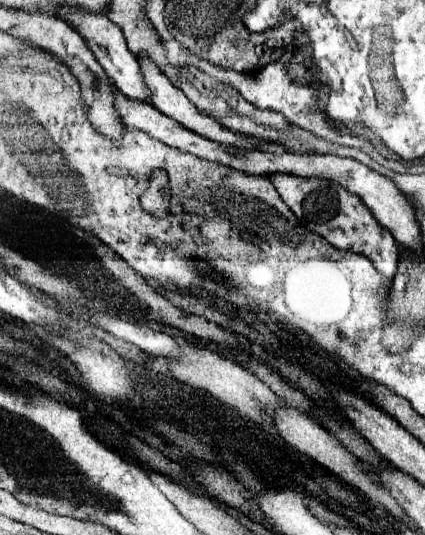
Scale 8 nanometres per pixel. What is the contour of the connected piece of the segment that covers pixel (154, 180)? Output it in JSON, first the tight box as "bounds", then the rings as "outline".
{"bounds":[140,169,170,217],"outline":[[[156,169],[150,175],[150,185],[140,197],[140,205],[144,211],[148,211],[152,217],[166,217],[170,209],[170,187],[168,187],[168,175],[164,169]]]}

